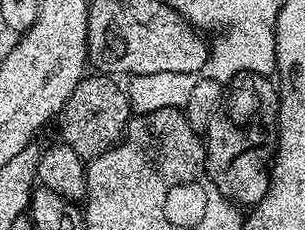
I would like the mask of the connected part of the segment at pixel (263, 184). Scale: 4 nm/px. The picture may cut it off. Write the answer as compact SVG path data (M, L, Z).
M243 72L228 85L223 107L204 133L209 176L223 195L238 206L256 206L267 194L271 165L277 154L280 109L278 85L270 77Z

